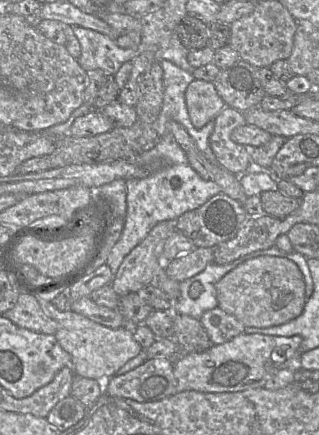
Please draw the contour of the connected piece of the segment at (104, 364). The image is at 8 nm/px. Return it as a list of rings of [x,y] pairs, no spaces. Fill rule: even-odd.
[[[37,298],[37,300],[44,313],[58,323],[55,337],[61,347],[70,355],[71,368],[76,375],[101,382],[107,381],[143,349],[134,338],[133,328],[110,328],[72,310],[60,311],[45,299]]]

